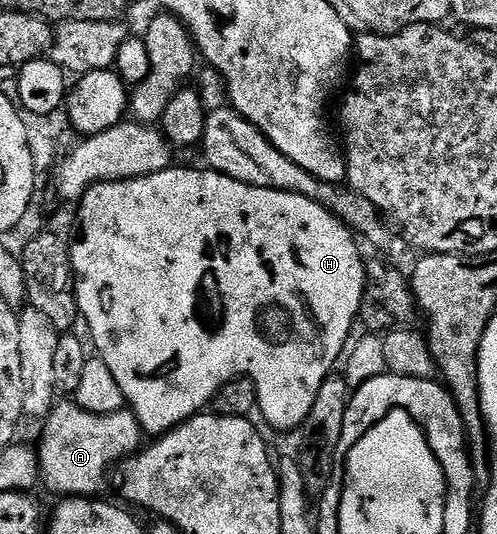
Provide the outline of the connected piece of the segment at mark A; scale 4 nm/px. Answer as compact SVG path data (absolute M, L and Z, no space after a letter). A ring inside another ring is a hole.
M66 398L55 403L50 415L45 417L42 428L42 441L36 444L36 451L41 472L41 483L59 492L62 498L94 498L106 484L106 475L110 467L121 465L122 461L135 455L143 447L144 433L138 417L129 410L113 412L112 414L92 414L84 410L73 399Z

